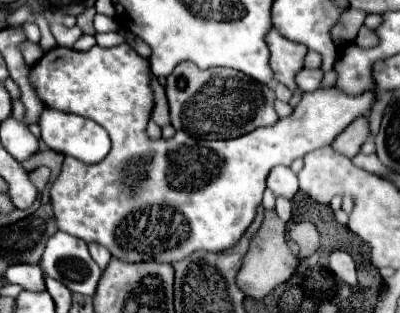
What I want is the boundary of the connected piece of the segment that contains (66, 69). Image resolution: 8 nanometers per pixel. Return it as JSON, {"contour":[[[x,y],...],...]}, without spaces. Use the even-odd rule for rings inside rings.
{"contour":[[[129,44],[113,48],[93,46],[87,52],[57,46],[31,68],[31,84],[43,104],[63,112],[73,108],[75,114],[99,122],[109,132],[113,146],[99,164],[65,158],[63,170],[51,188],[51,202],[59,230],[83,238],[85,242],[107,244],[111,254],[123,262],[177,262],[195,250],[219,252],[235,246],[255,218],[269,170],[277,164],[291,164],[311,150],[331,144],[355,118],[371,110],[375,102],[373,92],[349,96],[337,90],[337,86],[317,88],[315,92],[303,92],[293,114],[281,118],[275,126],[259,128],[233,140],[195,140],[189,136],[151,140],[147,136],[147,122],[155,106],[151,66],[149,60],[141,58]]]}

